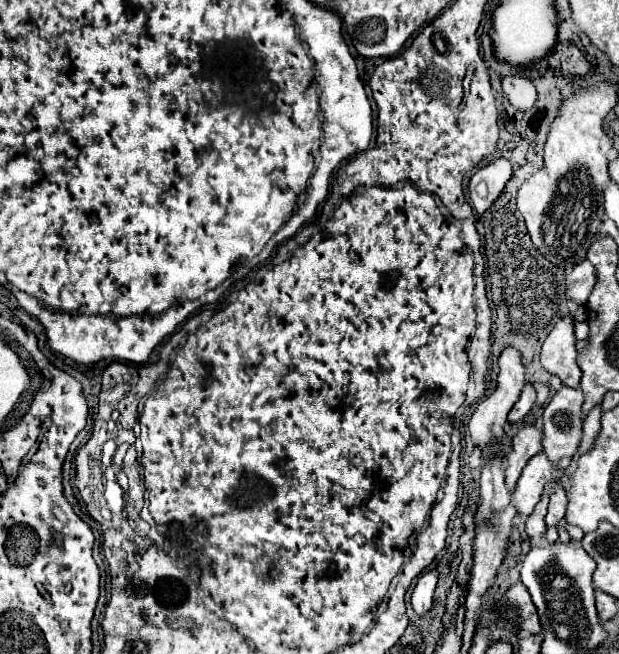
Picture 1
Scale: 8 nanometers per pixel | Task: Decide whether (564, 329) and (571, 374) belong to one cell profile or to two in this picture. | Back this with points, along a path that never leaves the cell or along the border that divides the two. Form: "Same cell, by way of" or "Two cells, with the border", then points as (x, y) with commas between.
Same cell, by way of (568, 352)

